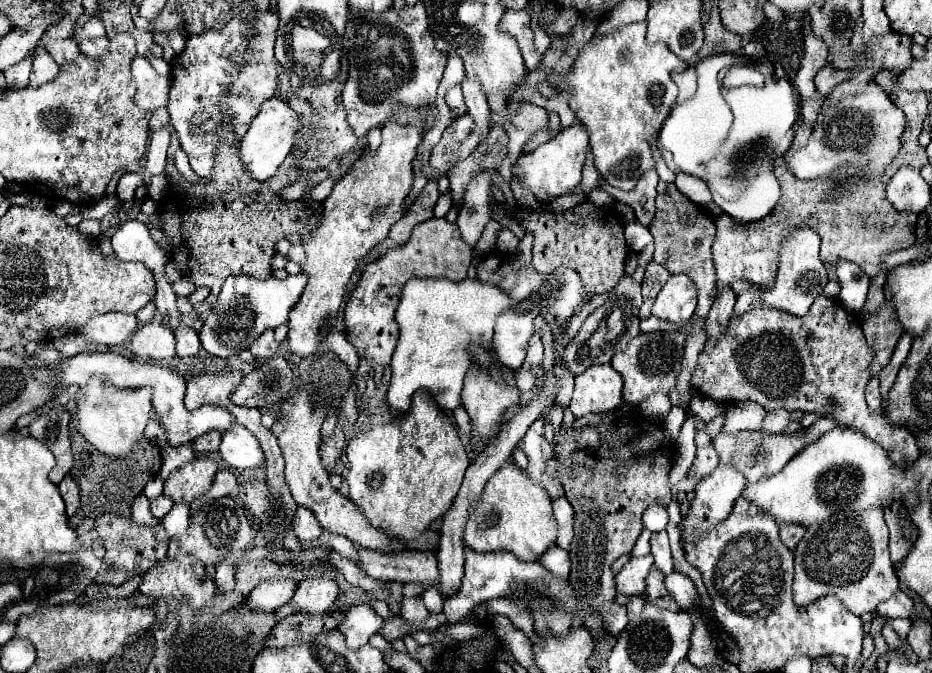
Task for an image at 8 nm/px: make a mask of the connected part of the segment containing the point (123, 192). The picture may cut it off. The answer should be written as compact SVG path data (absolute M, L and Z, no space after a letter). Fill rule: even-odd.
M126 172L126 174L120 178L120 182L118 182L116 196L118 196L120 200L132 200L132 198L134 198L134 192L136 192L136 188L138 188L140 184L144 184L144 178L142 178L140 172L136 172L136 174Z

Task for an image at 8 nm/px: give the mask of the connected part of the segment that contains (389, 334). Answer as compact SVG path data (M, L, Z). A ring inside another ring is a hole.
M432 218L412 230L408 244L396 246L376 262L364 266L362 278L350 294L350 302L344 312L346 336L356 346L358 356L368 358L372 366L388 366L398 342L396 306L404 284L412 278L448 278L452 282L460 282L468 274L470 260L472 248L462 240L458 226L446 222L444 218Z

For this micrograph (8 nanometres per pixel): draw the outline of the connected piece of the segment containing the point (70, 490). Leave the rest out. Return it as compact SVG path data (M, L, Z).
M66 476L60 484L58 484L58 488L60 488L60 494L62 494L62 498L64 498L64 502L66 502L66 514L68 516L72 516L74 512L76 512L76 508L80 506L80 496L78 496L78 484L72 480L72 476Z

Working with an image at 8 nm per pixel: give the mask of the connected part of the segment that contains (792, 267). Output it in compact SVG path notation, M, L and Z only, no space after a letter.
M796 228L788 234L788 238L784 240L784 244L780 246L780 254L778 254L778 278L772 290L748 290L746 294L738 296L738 308L736 312L742 314L746 310L758 308L758 306L770 306L770 308L778 308L784 310L792 316L804 316L808 314L812 302L816 300L816 296L822 294L828 276L826 276L826 268L822 264L822 260L818 258L818 250L820 250L820 238L814 230L810 228Z

